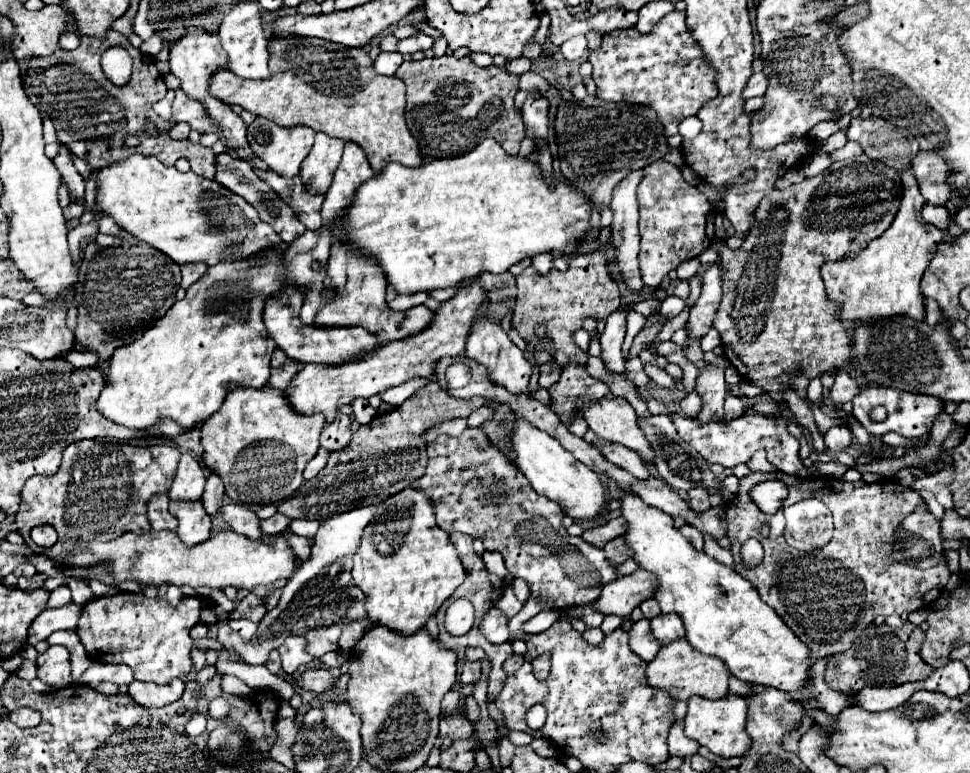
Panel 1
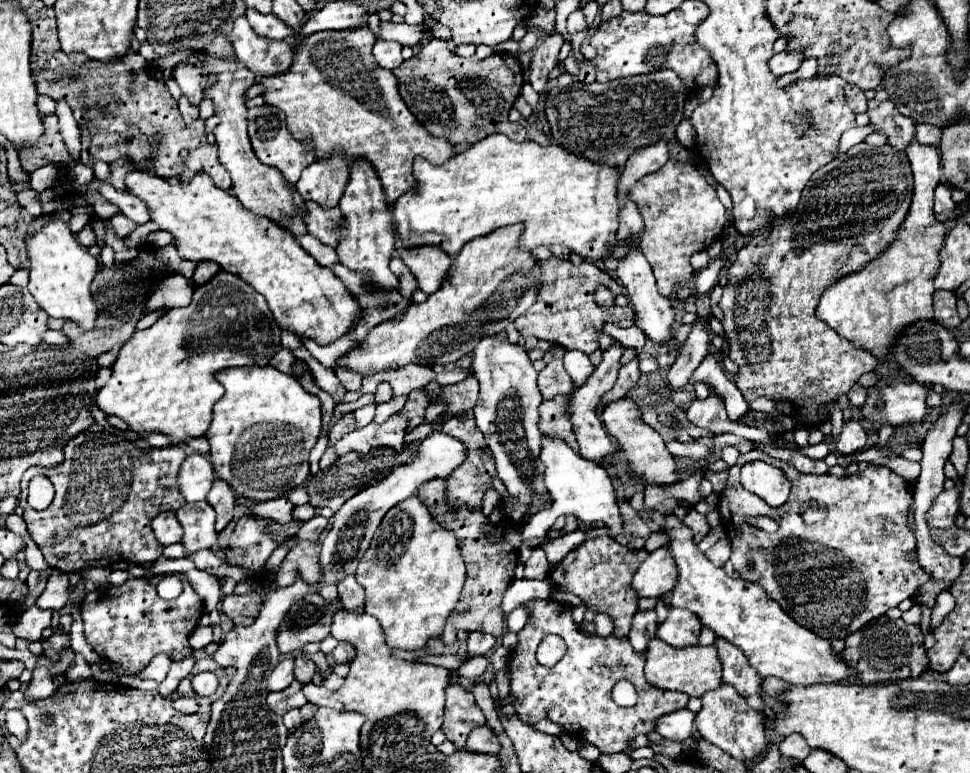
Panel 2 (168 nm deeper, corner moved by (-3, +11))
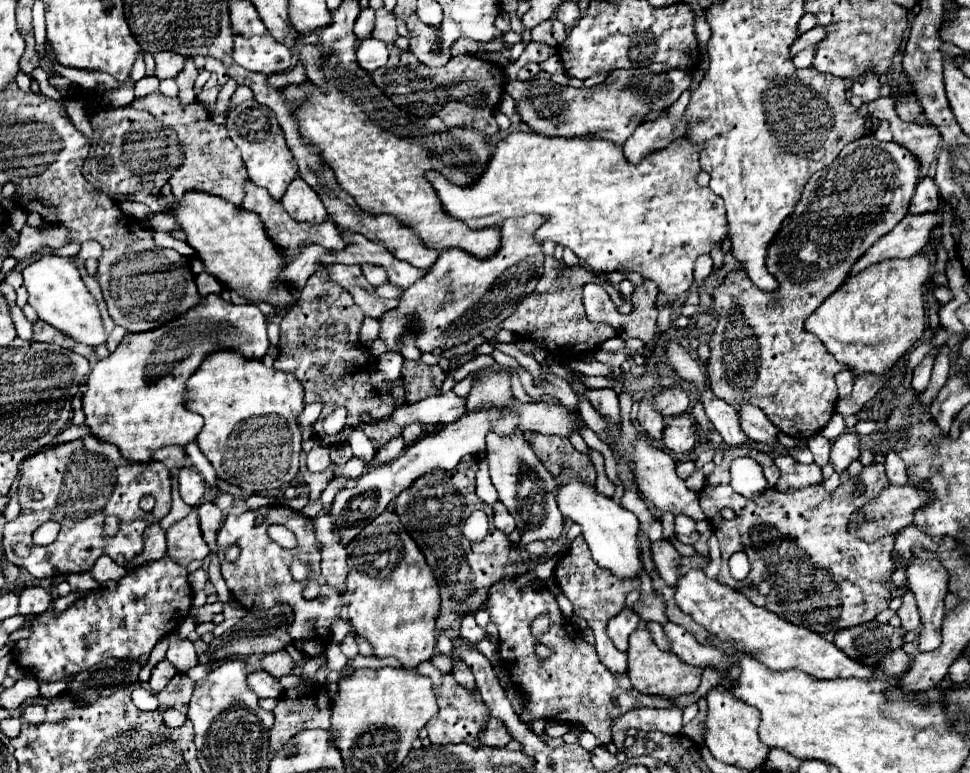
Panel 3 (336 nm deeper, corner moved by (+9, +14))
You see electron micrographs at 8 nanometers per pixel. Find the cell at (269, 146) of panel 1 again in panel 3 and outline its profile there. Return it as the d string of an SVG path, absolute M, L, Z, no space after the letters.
M240 104L234 110L230 110L230 114L226 116L226 128L228 128L228 136L242 152L242 160L248 168L250 180L254 180L256 186L266 188L272 198L282 200L284 192L288 190L288 184L296 178L298 168L286 146L284 134L276 122L274 112L262 104L250 104L250 106Z

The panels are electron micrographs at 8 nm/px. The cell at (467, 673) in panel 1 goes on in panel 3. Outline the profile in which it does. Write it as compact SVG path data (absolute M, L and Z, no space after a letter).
M466 614L462 618L462 624L460 624L460 636L466 638L466 640L470 640L470 642L480 642L486 636L486 632L484 632L484 628L480 628L476 624L474 614Z

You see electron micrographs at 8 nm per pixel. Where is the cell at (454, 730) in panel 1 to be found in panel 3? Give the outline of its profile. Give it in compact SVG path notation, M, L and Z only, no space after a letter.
M422 662L418 668L420 676L428 676L434 682L434 694L438 698L438 714L430 718L430 722L426 724L428 730L428 738L432 744L460 744L466 742L470 746L478 746L480 740L476 740L476 736L480 734L480 728L484 728L484 724L488 724L490 712L486 708L486 704L480 700L478 690L476 692L468 692L466 688L460 688L460 684L456 684L452 674L444 674L438 668L434 668L430 662Z

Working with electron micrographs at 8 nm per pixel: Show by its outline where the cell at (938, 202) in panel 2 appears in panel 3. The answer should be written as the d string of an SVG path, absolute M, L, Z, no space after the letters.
M924 176L914 192L914 198L910 202L908 212L910 214L926 214L926 212L936 212L940 206L940 192L930 176Z

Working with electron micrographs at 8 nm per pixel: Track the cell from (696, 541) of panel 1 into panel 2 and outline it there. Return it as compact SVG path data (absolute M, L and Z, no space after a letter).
M694 507L688 509L688 513L686 513L686 517L684 517L684 525L694 531L694 541L696 541L696 543L700 543L702 537L704 537L704 535L708 533L708 529L710 529L706 517L700 515Z

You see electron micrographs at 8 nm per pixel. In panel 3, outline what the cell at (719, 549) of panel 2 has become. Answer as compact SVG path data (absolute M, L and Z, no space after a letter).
M668 540L652 542L652 558L658 568L658 574L664 578L666 584L672 584L672 586L676 584L678 576L682 576L684 572L688 572L692 568L706 568L708 566L708 558L702 558L698 554L692 558L680 556Z

